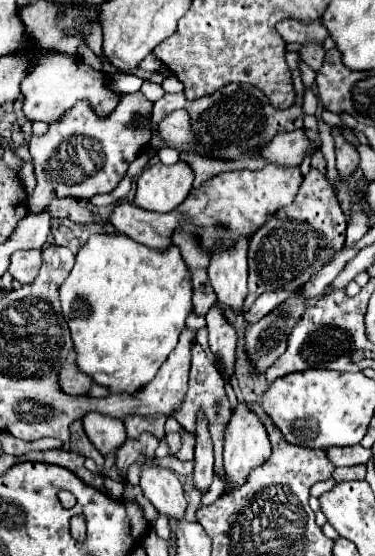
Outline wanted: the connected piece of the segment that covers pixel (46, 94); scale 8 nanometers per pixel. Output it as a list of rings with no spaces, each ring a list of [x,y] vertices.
[[[39,55],[35,61],[35,67],[31,69],[31,75],[23,79],[21,93],[25,95],[23,101],[23,113],[29,121],[45,121],[53,123],[67,111],[67,107],[73,107],[79,99],[87,99],[101,115],[107,115],[113,111],[113,107],[119,101],[119,95],[113,93],[107,83],[105,75],[83,63],[79,57],[69,55]]]

